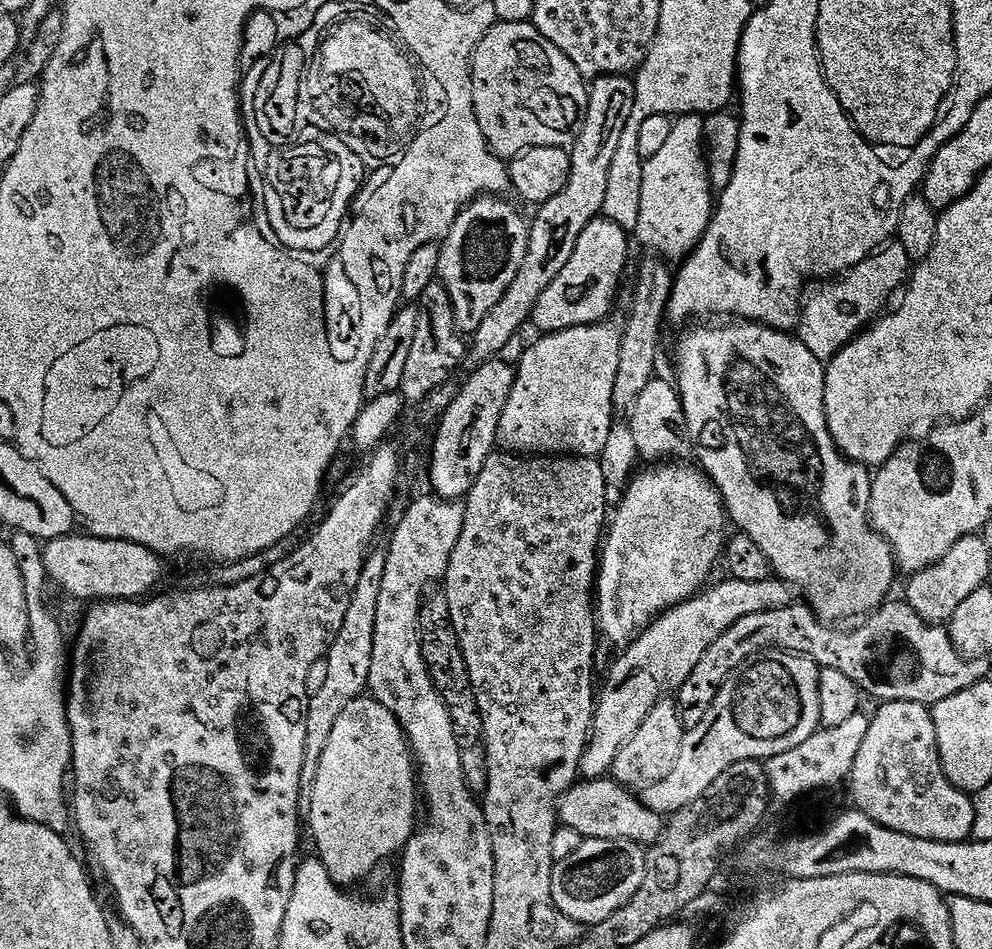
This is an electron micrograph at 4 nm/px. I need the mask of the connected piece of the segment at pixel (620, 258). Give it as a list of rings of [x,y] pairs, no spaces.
[[[597,218],[589,222],[578,238],[574,254],[570,254],[570,262],[562,266],[562,274],[546,286],[540,297],[544,300],[598,300],[598,318],[592,318],[592,324],[609,319],[613,315],[612,303],[616,300],[624,267],[628,264],[628,236],[625,228],[613,220]]]

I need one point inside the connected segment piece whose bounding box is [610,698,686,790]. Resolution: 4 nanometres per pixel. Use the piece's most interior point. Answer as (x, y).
(649, 754)

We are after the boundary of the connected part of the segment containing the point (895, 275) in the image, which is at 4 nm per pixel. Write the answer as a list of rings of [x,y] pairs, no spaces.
[[[889,242],[839,278],[807,293],[802,304],[798,339],[821,362],[833,360],[845,346],[865,331],[889,307],[888,299],[905,287],[910,276],[910,257],[898,242]]]

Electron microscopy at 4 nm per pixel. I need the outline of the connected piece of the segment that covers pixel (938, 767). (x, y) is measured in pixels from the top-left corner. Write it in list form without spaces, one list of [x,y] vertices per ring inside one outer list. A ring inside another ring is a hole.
[[[889,700],[881,703],[879,708],[880,713],[871,717],[866,739],[862,741],[862,747],[858,750],[858,758],[854,758],[850,777],[852,800],[856,803],[853,805],[874,822],[898,834],[910,834],[910,838],[926,838],[934,842],[965,843],[972,836],[976,806],[969,793],[956,788],[946,778],[929,705]]]

